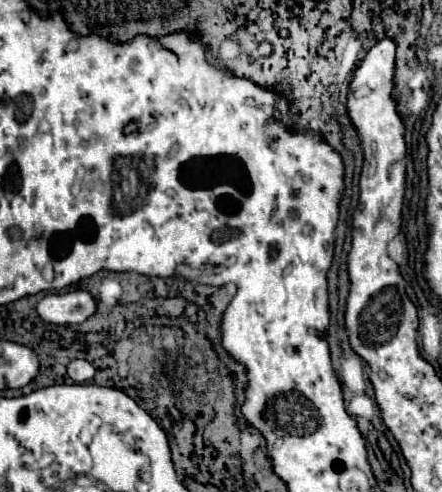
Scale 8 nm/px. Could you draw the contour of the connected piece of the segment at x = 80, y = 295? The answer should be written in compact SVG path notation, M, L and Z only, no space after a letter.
M86 289L70 291L64 295L48 295L36 305L38 315L44 321L56 323L56 325L84 323L96 313L96 309L98 309L98 303L94 295Z

